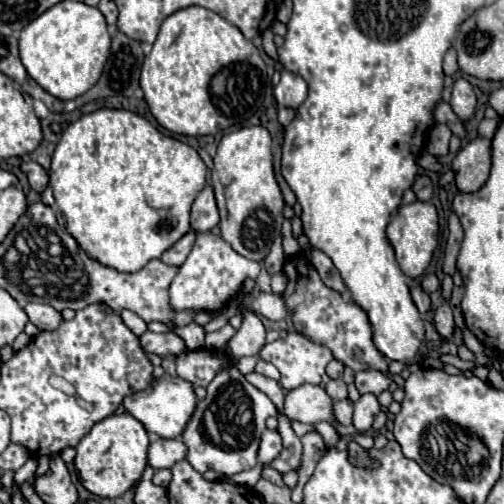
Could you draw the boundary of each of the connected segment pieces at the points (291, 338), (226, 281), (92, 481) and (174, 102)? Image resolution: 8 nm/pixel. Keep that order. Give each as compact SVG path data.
M295 331L289 333L287 339L267 343L259 357L279 369L279 385L285 391L291 391L305 383L319 385L327 363L333 359L327 347L315 345L313 341Z
M195 233L195 243L185 259L185 263L179 267L173 283L171 283L171 307L173 311L219 311L225 307L225 301L231 301L239 289L243 287L245 279L257 279L261 271L261 265L257 261L245 259L243 255L237 255L221 235L213 233Z
M129 413L109 415L95 423L91 431L79 441L75 467L79 471L81 483L97 497L119 497L131 487L135 487L147 467L147 447L149 435L145 427Z
M187 7L169 15L159 29L153 51L145 57L141 67L141 89L149 111L161 127L179 135L215 135L247 121L245 111L255 109L261 97L265 99L267 79L267 65L257 47L245 39L235 25L205 7Z

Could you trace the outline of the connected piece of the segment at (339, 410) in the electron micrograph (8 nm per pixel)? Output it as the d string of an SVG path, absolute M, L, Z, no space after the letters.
M349 399L335 401L335 419L343 425L351 425L351 417L353 417L353 403Z

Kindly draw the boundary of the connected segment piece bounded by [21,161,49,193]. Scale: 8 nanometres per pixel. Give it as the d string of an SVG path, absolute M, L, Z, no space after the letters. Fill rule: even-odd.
M29 161L29 163L21 163L21 169L23 169L23 173L27 175L27 179L29 179L29 185L35 189L35 191L43 191L45 189L45 185L47 185L47 173L45 173L45 169L39 165L39 163L35 163L35 161Z

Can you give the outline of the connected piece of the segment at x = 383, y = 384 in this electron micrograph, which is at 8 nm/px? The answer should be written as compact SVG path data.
M375 369L355 373L355 387L359 389L359 393L379 395L381 391L385 391L389 387L389 383L391 383L389 375L381 373L381 371L375 371Z

